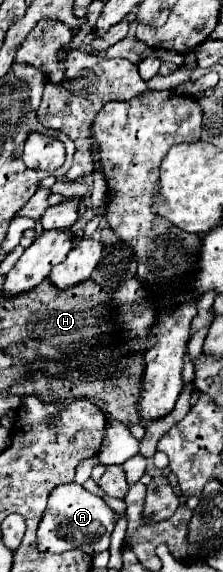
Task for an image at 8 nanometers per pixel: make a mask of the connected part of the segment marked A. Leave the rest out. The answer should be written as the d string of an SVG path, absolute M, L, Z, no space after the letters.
M61 484L57 486L47 502L47 510L37 528L37 548L41 552L67 552L83 550L87 554L97 554L109 550L109 536L115 528L113 510L95 494L87 492L81 484Z

